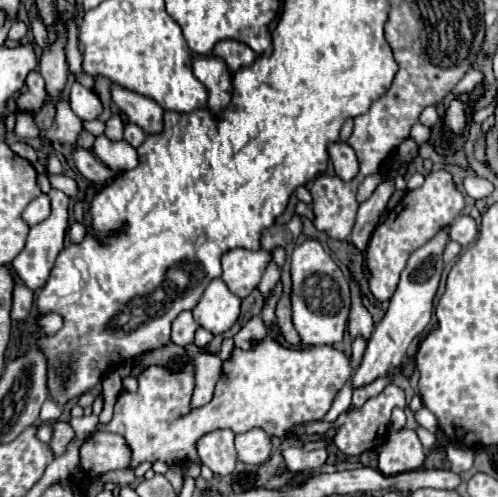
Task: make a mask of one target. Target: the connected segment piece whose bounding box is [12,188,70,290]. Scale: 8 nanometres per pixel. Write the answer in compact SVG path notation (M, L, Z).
M50 188L48 192L50 200L52 200L52 214L30 228L30 234L28 234L28 240L26 240L26 246L24 250L14 258L12 262L12 270L16 272L16 276L30 288L30 290L40 290L44 286L44 282L48 280L50 276L50 270L56 262L56 256L58 252L64 248L64 236L66 236L66 230L68 230L68 220L70 220L70 202L68 202L68 196L56 188Z

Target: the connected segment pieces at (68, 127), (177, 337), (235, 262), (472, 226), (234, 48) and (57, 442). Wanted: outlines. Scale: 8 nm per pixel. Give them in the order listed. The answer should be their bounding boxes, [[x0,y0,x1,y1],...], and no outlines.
[[42,98,82,144],[172,312,198,346],[222,248,272,298],[448,216,478,246],[214,40,256,74],[50,422,74,454]]

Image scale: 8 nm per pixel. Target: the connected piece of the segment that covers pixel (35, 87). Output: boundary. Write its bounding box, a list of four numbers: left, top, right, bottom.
[16,70,46,112]

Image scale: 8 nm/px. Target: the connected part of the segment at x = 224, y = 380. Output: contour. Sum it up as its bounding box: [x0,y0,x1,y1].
[100,338,350,466]

